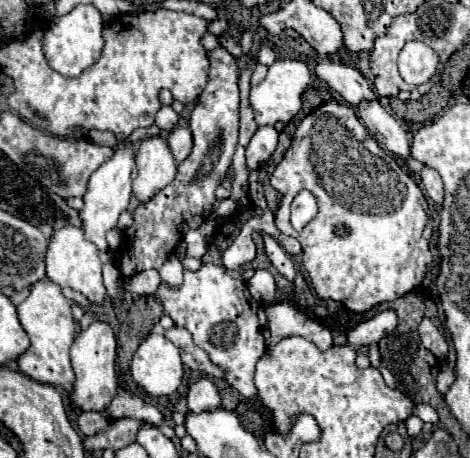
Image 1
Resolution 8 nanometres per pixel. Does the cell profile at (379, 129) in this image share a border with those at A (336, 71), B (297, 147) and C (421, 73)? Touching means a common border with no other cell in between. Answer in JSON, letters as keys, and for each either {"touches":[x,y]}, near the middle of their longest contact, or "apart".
{"A":{"touches":[365,98]},"B":{"touches":[373,136]},"C":"apart"}

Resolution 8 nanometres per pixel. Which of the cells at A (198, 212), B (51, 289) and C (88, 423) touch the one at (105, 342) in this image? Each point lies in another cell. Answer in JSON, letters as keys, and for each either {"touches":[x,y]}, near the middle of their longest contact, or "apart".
{"A":"apart","B":{"touches":[71,363]},"C":{"touches":[89,410]}}

